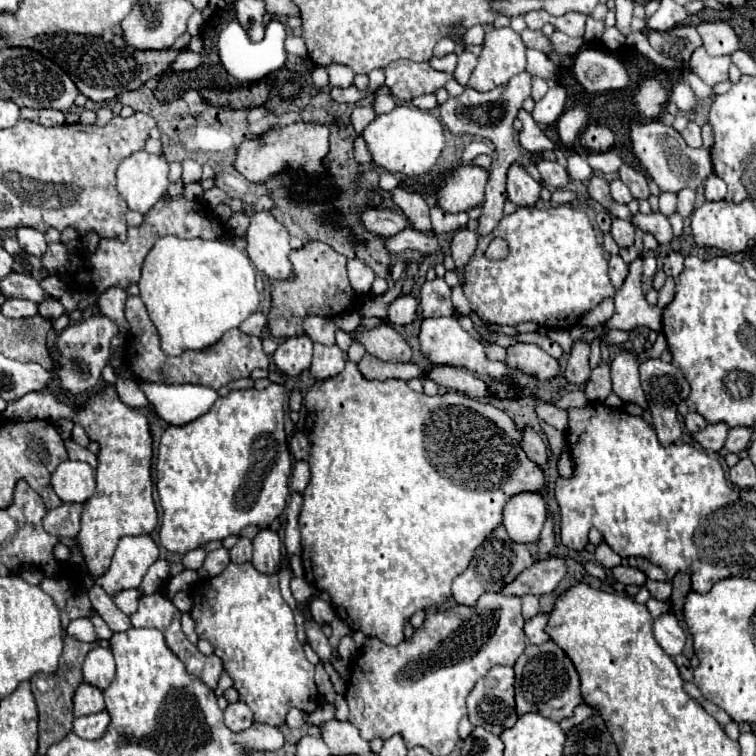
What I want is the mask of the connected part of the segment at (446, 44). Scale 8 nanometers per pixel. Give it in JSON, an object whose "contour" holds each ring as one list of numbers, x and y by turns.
{"contour":[[444,37,434,47,434,57,444,57,448,53,454,53,454,41,450,37]]}

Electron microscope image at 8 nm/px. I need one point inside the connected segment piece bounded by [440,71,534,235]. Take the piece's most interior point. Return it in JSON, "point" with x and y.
{"point":[489,115]}

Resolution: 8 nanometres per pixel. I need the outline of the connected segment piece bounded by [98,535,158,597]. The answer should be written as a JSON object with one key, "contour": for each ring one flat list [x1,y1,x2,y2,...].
{"contour":[[150,535,120,539,112,563,104,575,98,577,98,585,116,597,124,589,138,589,148,567,158,559,158,547]]}

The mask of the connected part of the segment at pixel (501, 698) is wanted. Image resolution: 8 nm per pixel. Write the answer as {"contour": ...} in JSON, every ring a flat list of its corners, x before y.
{"contour":[[492,667,484,679,476,683,468,697,468,717,474,727,482,727,494,735,510,729,518,715,514,709,514,671,510,667]]}

